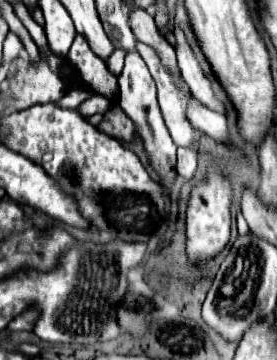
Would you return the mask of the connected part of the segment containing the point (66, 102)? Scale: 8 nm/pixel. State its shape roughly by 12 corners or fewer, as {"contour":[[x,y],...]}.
{"contour":[[70,90],[58,104],[78,108],[92,90]]}

